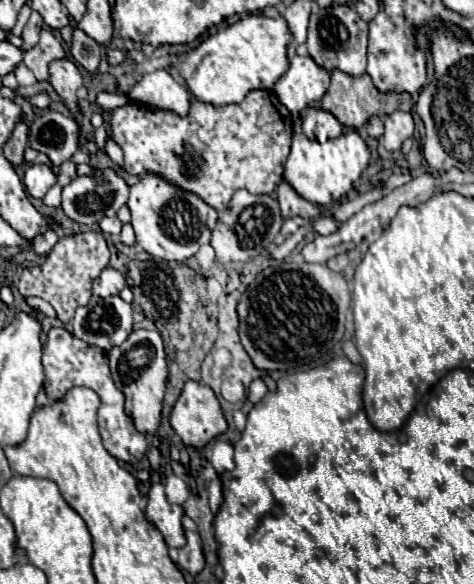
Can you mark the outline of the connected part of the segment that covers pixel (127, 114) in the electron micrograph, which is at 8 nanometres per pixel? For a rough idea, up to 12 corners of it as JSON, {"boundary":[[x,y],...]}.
{"boundary":[[274,91],[188,117],[112,111],[132,175],[224,211],[272,193],[292,141]]}

